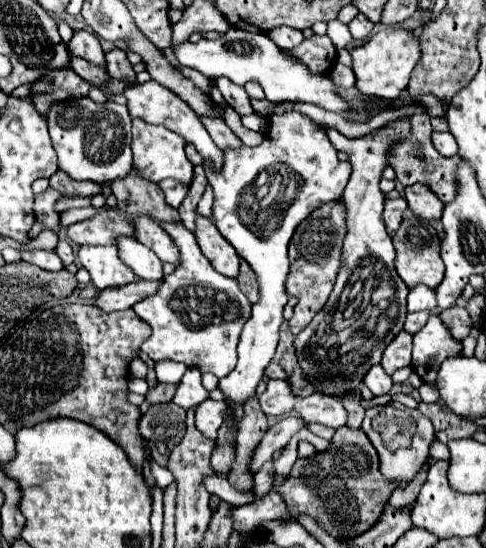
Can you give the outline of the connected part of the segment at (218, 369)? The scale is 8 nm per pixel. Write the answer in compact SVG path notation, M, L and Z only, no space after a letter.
M161 224L173 236L181 252L181 264L171 276L165 276L153 296L139 300L133 310L151 326L151 336L141 344L151 360L171 358L185 366L195 366L201 372L211 372L217 378L227 376L237 364L237 342L243 324L251 316L251 302L239 290L235 278L227 278L213 270L201 254L195 234L183 224Z

